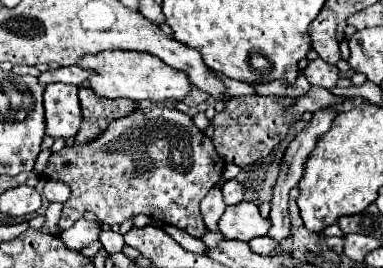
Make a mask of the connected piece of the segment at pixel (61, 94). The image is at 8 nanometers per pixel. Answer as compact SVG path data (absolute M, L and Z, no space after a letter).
M51 83L45 89L45 133L53 139L69 139L79 133L81 107L77 97L77 85Z

